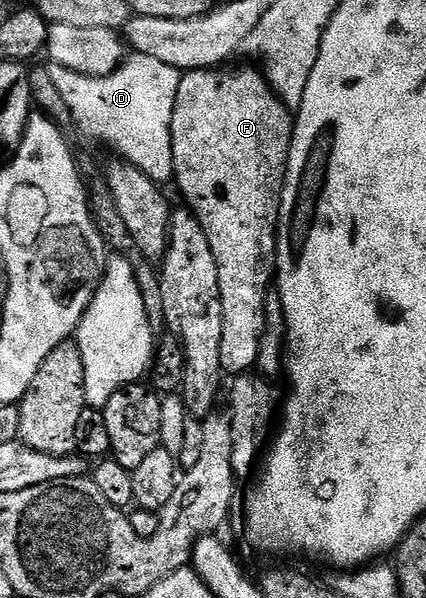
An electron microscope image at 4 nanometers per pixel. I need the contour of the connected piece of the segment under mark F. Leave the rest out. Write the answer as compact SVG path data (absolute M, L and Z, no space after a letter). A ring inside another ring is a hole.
M251 64L244 65L241 69L228 69L232 67L217 67L214 69L190 69L181 76L178 83L178 95L174 99L174 115L170 119L170 143L172 144L172 176L174 185L180 188L180 193L184 196L183 204L192 210L194 216L198 219L198 223L202 223L202 231L206 231L206 239L210 239L210 251L214 251L214 263L218 263L218 287L222 291L222 367L225 374L228 375L244 375L256 365L256 360L260 357L260 348L264 345L264 332L268 329L268 288L271 290L274 285L276 276L276 231L280 227L280 200L284 194L284 180L286 179L286 171L288 170L288 156L290 155L290 147L292 146L292 127L294 124L293 110L288 109L282 99L270 87L270 83L264 78L263 72L259 68L253 67Z

